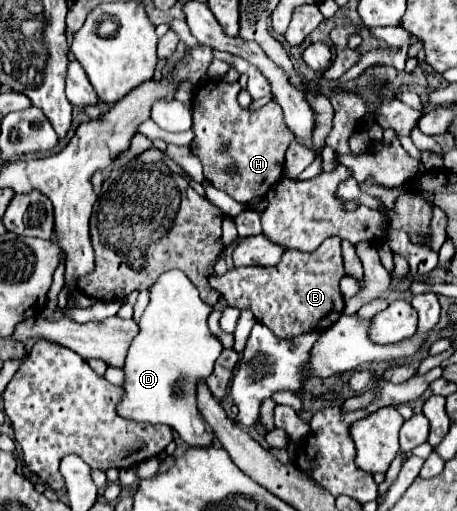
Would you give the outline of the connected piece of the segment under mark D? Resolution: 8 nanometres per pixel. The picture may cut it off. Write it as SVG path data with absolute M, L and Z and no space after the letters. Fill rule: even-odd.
M169 270L153 284L151 302L137 322L139 332L123 364L123 396L117 402L121 418L139 424L169 426L189 446L205 448L213 442L213 430L197 408L197 384L211 376L213 364L223 350L207 326L211 310L181 270Z

